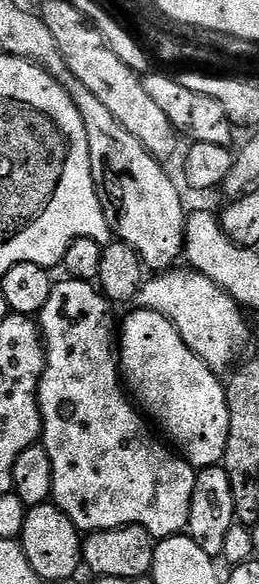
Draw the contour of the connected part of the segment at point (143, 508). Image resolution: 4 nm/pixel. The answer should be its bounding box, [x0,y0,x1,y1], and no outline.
[38,280,197,539]

